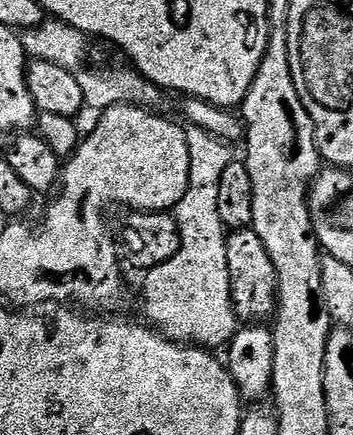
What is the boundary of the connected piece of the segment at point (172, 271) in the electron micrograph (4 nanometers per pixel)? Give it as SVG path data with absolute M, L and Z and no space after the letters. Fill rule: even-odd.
M186 128L185 138L191 155L191 175L187 195L179 199L175 210L181 246L175 259L144 274L145 313L152 328L168 341L217 351L220 345L228 346L239 330L227 267L227 230L223 219L219 219L219 179L235 160L235 153L226 142L202 129Z

